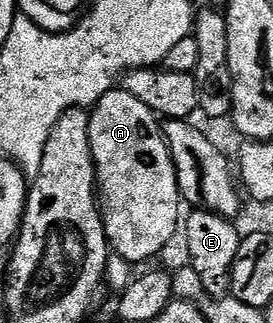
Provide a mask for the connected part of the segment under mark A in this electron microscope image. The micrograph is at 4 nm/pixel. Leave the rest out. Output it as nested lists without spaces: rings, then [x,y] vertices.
[[[119,91],[105,93],[90,109],[89,146],[91,157],[95,160],[97,196],[101,201],[101,219],[110,251],[127,261],[128,265],[136,266],[142,260],[153,259],[174,238],[178,228],[180,231],[181,193],[160,117],[151,112],[149,106],[145,106],[145,102],[138,100],[131,91]]]

